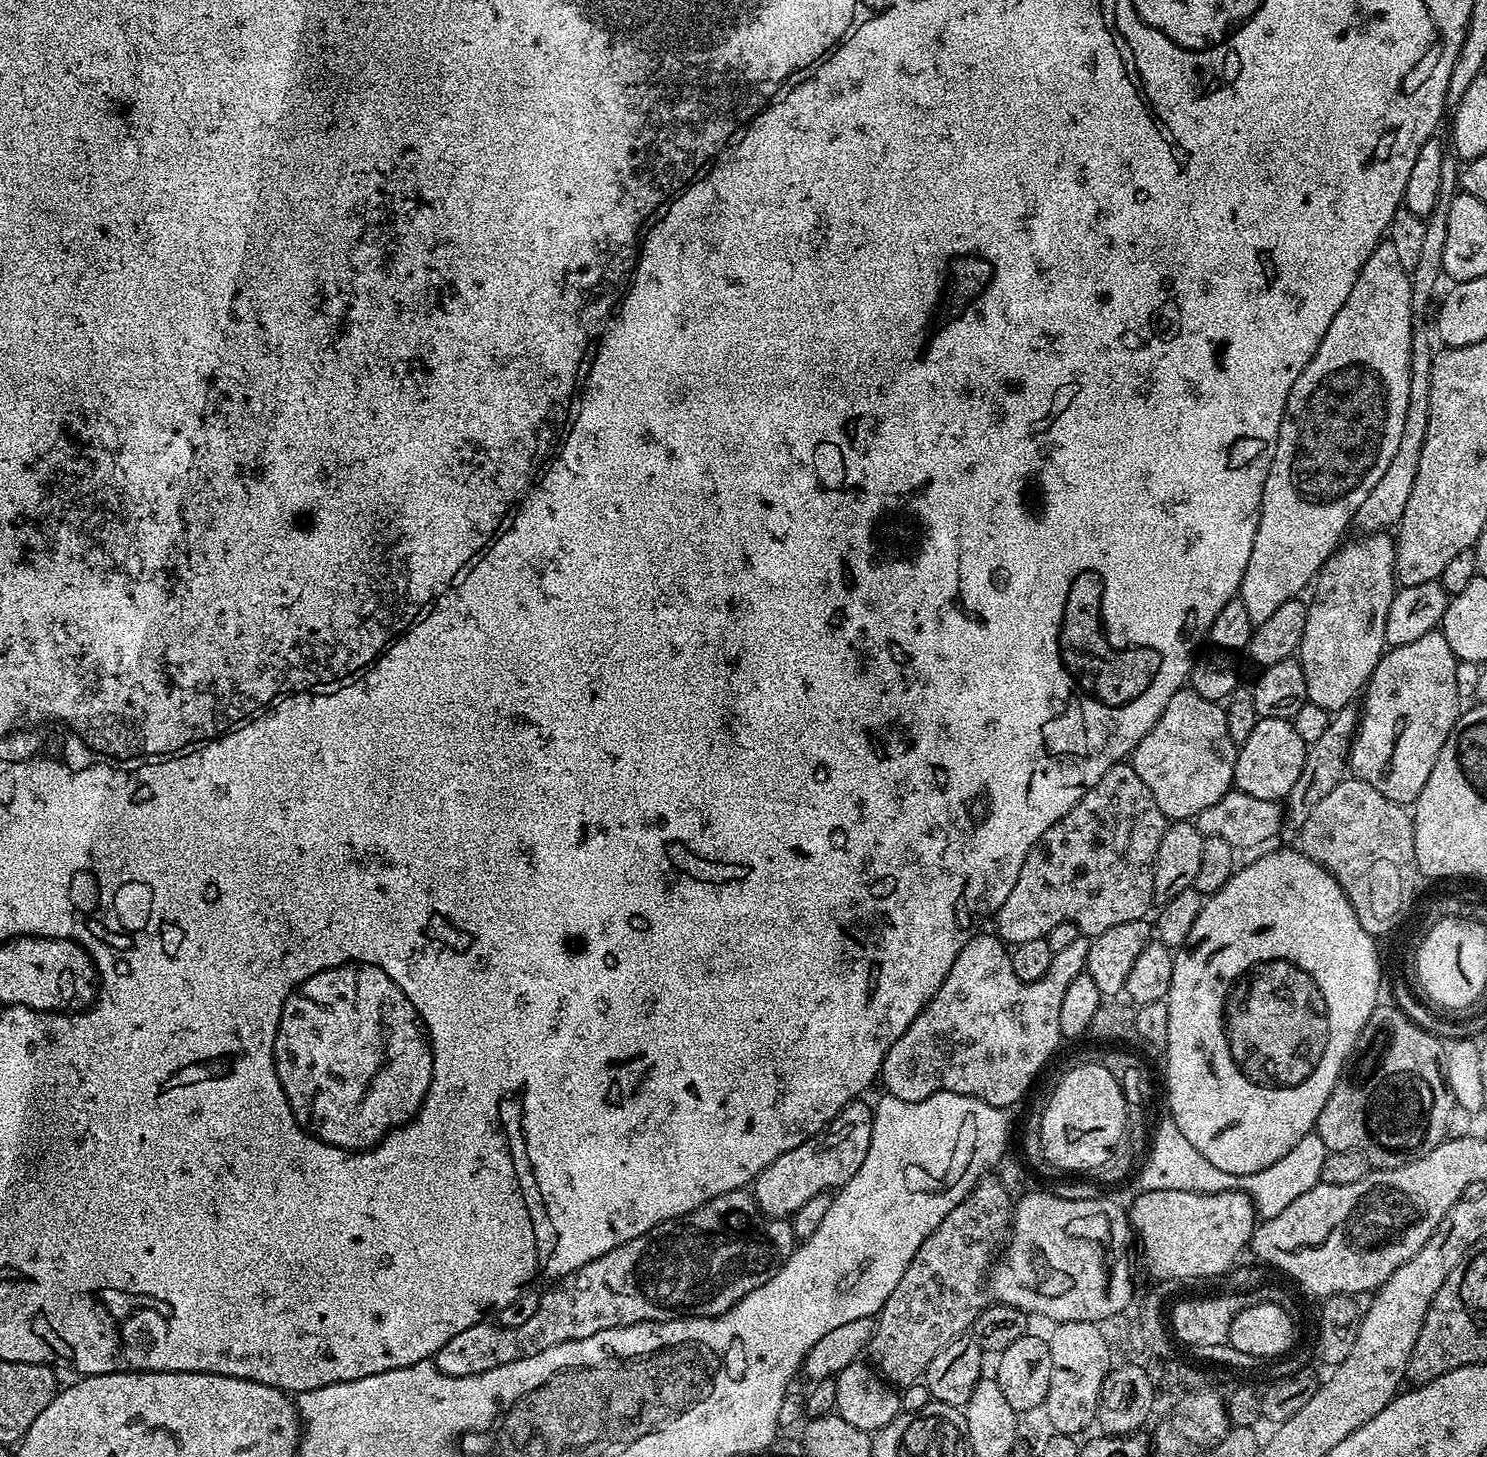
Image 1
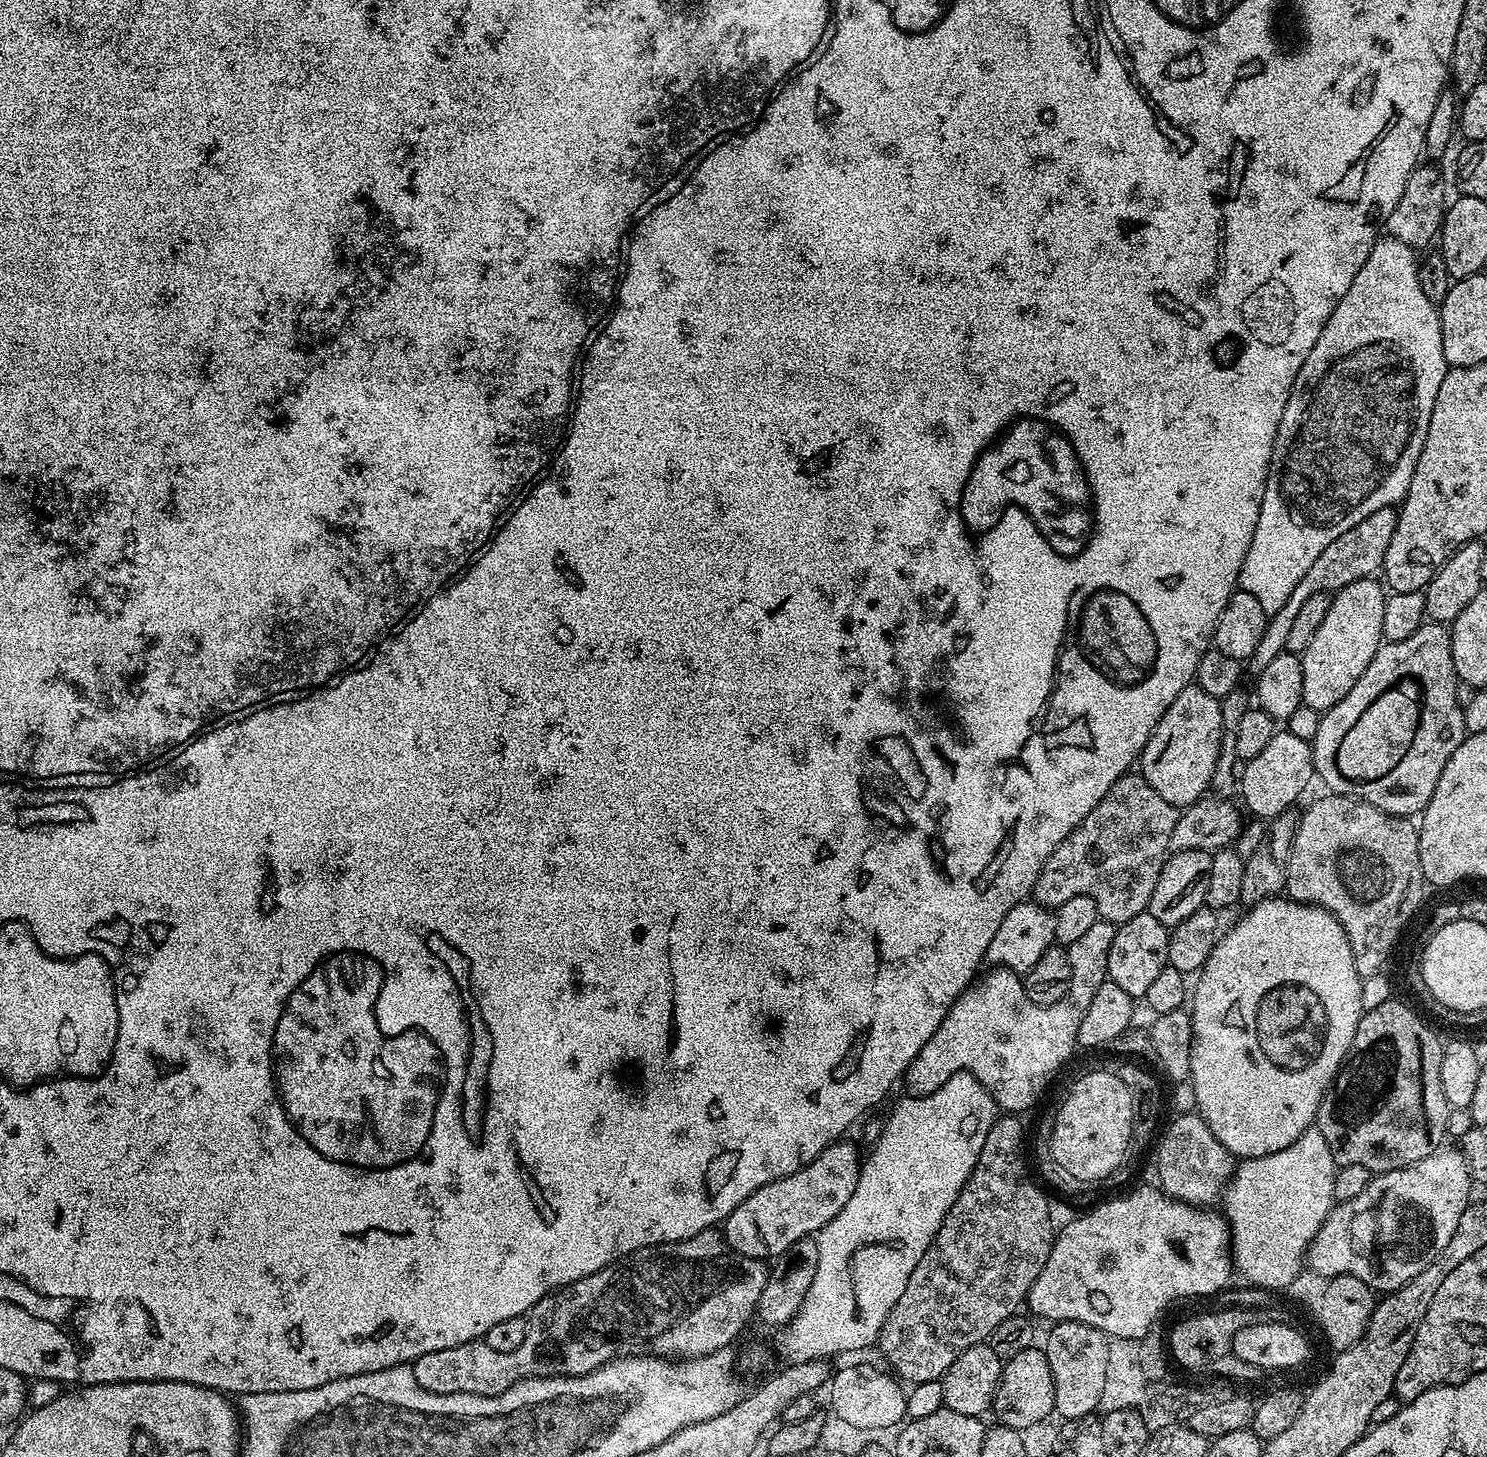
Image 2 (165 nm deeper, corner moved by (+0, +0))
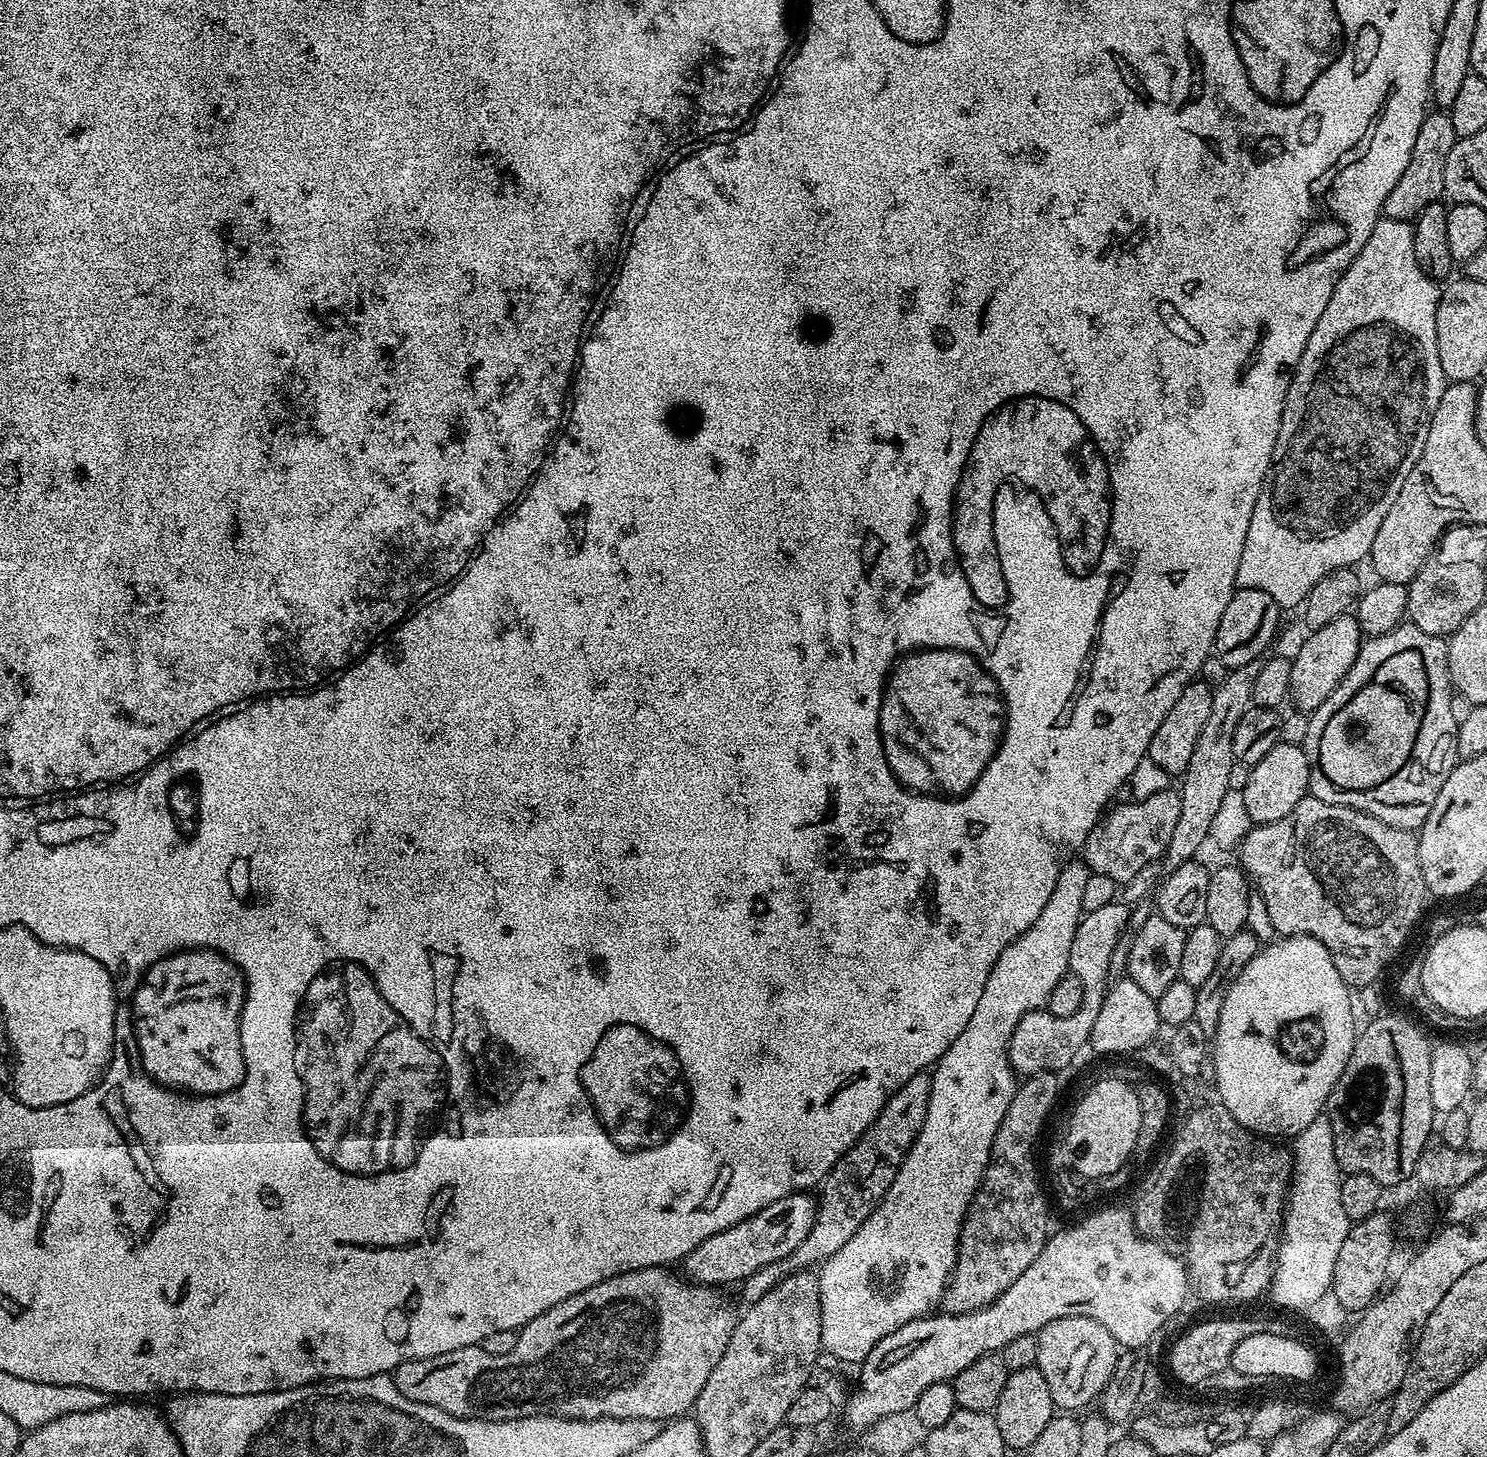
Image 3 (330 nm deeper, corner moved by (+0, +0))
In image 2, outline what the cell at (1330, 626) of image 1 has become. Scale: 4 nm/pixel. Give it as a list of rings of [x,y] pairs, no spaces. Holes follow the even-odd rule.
[[[1376,578],[1350,582],[1332,596],[1322,626],[1318,626],[1314,638],[1310,638],[1310,646],[1306,646],[1302,654],[1302,698],[1306,706],[1323,714],[1354,690],[1354,682],[1362,678],[1384,640],[1382,610],[1385,599],[1385,585]]]

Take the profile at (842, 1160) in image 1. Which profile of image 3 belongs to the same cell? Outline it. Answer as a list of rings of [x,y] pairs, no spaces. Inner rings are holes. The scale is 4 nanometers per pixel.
[[[791,1192],[786,1198],[778,1198],[774,1202],[770,1202],[770,1206],[758,1210],[758,1214],[706,1238],[706,1242],[702,1242],[702,1246],[694,1246],[694,1250],[690,1250],[690,1254],[684,1257],[683,1275],[700,1286],[724,1286],[720,1284],[732,1284],[735,1280],[743,1282],[748,1279],[750,1274],[762,1270],[762,1266],[770,1266],[770,1262],[778,1262],[782,1258],[794,1254],[794,1250],[798,1250],[798,1246],[802,1246],[806,1234],[810,1234],[810,1230],[814,1226],[817,1201],[813,1197],[811,1200],[810,1197],[808,1192]]]

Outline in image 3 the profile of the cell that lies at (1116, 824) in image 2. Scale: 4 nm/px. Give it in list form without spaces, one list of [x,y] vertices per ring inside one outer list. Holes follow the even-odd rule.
[[[1172,790],[1152,792],[1145,800],[1136,800],[1133,804],[1118,804],[1107,814],[1101,815],[1100,821],[1090,830],[1082,857],[1088,863],[1089,873],[1106,874],[1106,878],[1123,886],[1134,878],[1142,866],[1163,857],[1174,833],[1174,826],[1179,822],[1182,802],[1179,791]]]

